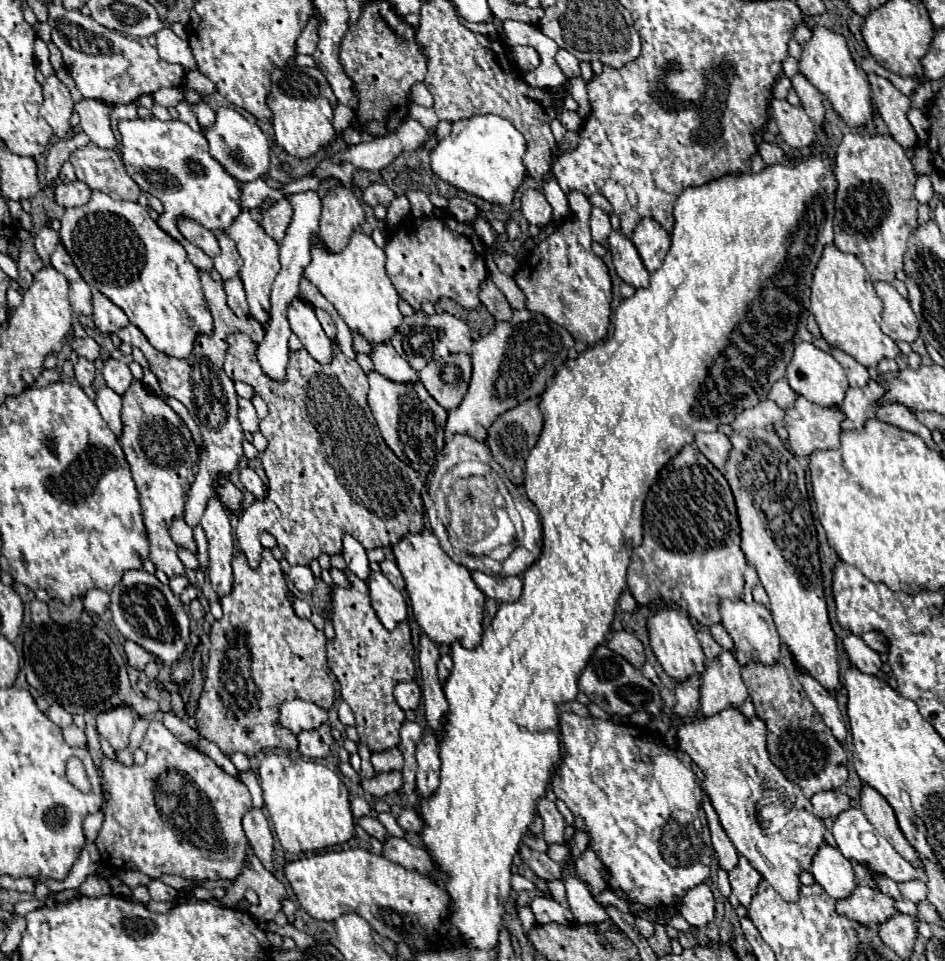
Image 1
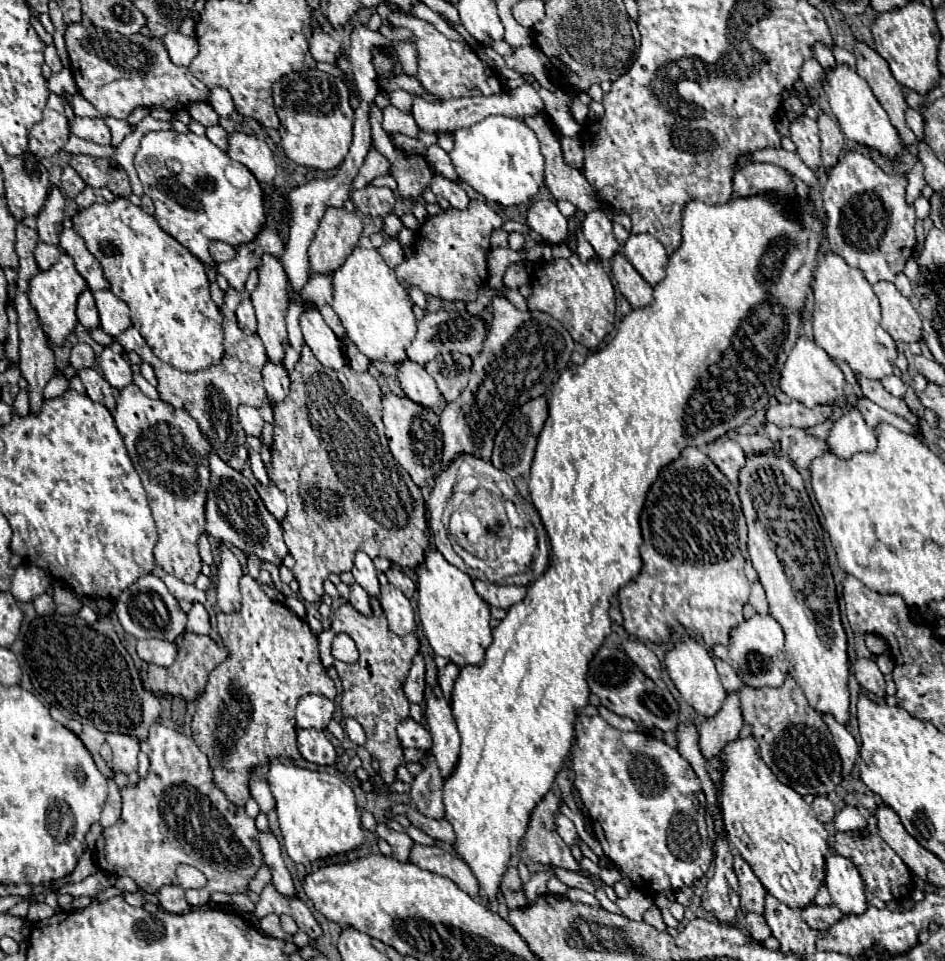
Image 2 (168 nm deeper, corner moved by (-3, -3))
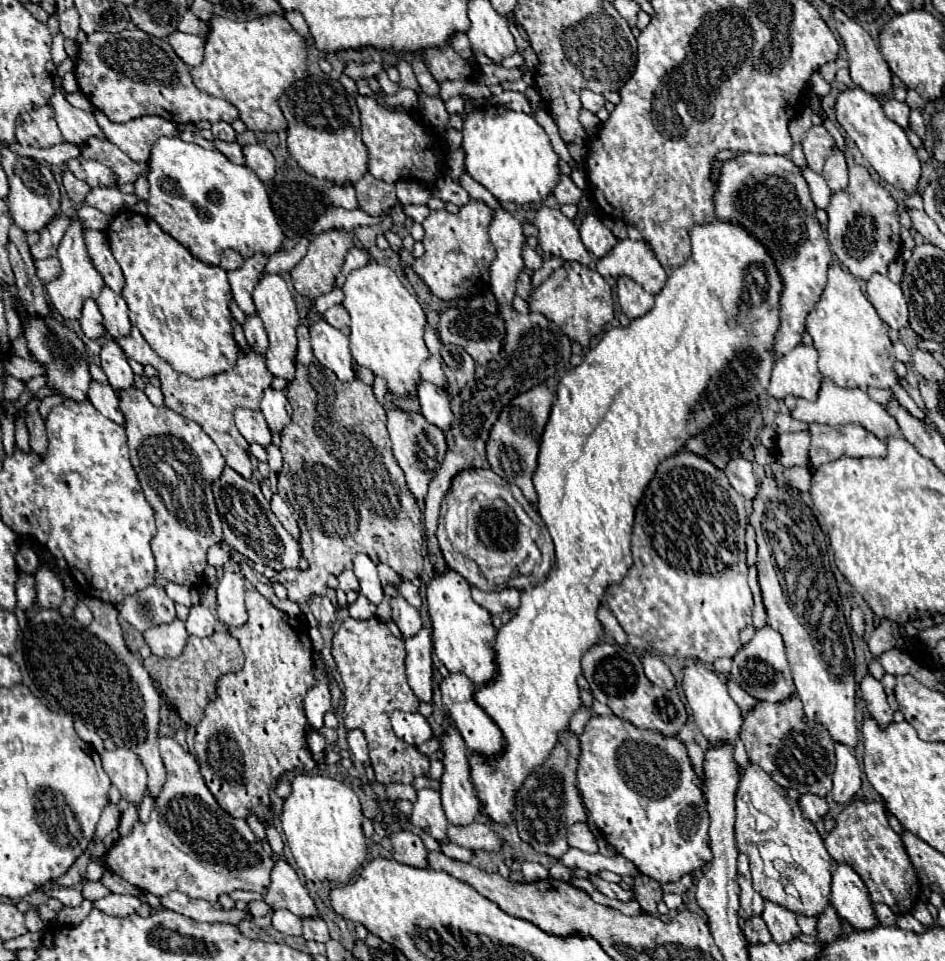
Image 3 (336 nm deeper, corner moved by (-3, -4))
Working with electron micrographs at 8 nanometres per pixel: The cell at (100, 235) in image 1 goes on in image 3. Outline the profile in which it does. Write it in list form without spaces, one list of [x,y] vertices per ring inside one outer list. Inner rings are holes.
[[[121,212],[109,226],[111,250],[125,274],[123,300],[137,316],[135,324],[151,348],[177,372],[205,378],[231,370],[239,348],[231,326],[231,288],[227,272],[209,266],[163,232],[151,218]]]

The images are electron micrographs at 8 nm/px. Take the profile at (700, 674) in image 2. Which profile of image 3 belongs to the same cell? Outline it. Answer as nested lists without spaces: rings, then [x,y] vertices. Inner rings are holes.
[[[695,662],[695,664],[687,666],[685,672],[683,672],[683,688],[685,688],[687,702],[693,710],[693,718],[697,722],[699,730],[703,732],[703,736],[707,738],[707,742],[711,746],[733,744],[739,738],[741,724],[743,724],[743,714],[737,708],[737,704],[733,704],[725,682],[719,680],[719,676],[713,670],[707,670],[701,662]]]

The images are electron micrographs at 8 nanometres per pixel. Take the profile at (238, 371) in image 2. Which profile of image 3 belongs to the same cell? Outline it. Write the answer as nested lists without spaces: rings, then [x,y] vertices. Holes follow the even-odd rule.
[[[137,328],[131,330],[129,338],[123,338],[119,342],[121,342],[123,348],[127,348],[125,352],[129,354],[129,358],[133,358],[137,362],[147,362],[147,364],[151,364],[153,368],[159,370],[165,406],[175,410],[177,414],[197,422],[203,428],[203,432],[219,446],[221,454],[227,460],[227,466],[249,480],[251,474],[253,474],[251,460],[249,460],[249,444],[239,434],[239,430],[235,428],[233,412],[235,412],[235,408],[251,408],[251,410],[259,408],[261,396],[263,396],[265,388],[271,386],[271,380],[273,380],[271,372],[265,366],[265,358],[261,354],[255,354],[255,352],[251,352],[247,356],[241,352],[237,366],[233,370],[221,372],[221,374],[215,374],[215,376],[205,376],[205,378],[199,378],[199,380],[191,380],[189,376],[175,372],[165,360],[161,360],[161,356],[157,356],[157,352],[147,344],[147,340],[141,336],[141,332]]]

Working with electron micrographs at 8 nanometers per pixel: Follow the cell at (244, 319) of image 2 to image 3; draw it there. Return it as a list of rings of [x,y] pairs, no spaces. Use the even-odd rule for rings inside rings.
[[[249,316],[245,322],[245,338],[251,344],[251,350],[255,350],[257,354],[265,354],[267,352],[267,332],[263,328],[263,322],[259,316]]]

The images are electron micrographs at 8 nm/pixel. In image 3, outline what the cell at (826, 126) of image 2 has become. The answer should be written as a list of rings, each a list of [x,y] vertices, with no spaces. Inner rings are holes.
[[[835,148],[831,158],[827,158],[821,176],[825,178],[831,192],[839,192],[841,188],[845,188],[845,184],[847,184],[847,164],[845,164],[845,156],[839,152],[839,148]]]

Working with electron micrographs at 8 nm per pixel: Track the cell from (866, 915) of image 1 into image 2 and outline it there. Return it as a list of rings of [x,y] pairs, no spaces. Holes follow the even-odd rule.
[[[813,905],[809,909],[803,911],[803,919],[813,927],[813,929],[825,929],[827,925],[831,927],[833,923],[839,923],[843,919],[843,913],[837,905],[829,905],[829,907],[819,907]]]

